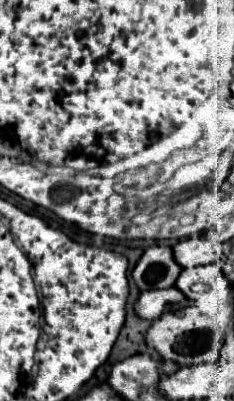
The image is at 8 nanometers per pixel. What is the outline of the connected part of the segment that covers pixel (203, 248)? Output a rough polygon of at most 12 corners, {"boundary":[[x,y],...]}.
{"boundary":[[201,234],[179,240],[173,258],[181,268],[217,262]]}

